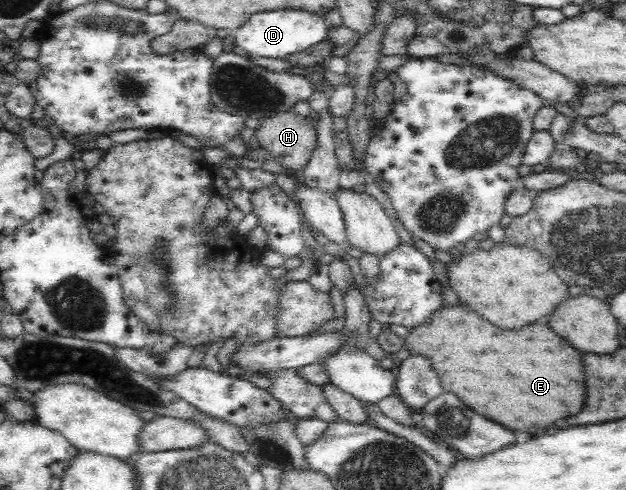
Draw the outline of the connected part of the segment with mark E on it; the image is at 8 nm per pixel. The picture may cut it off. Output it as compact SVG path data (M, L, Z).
M460 302L444 305L424 322L412 326L403 340L403 348L409 356L419 354L429 362L430 368L439 376L443 392L452 392L468 408L476 408L478 414L502 426L518 428L530 434L536 428L544 428L562 418L574 416L584 404L580 356L576 350L572 350L572 346L564 342L565 339L543 322L522 325L512 330L496 328L474 312L474 309Z

